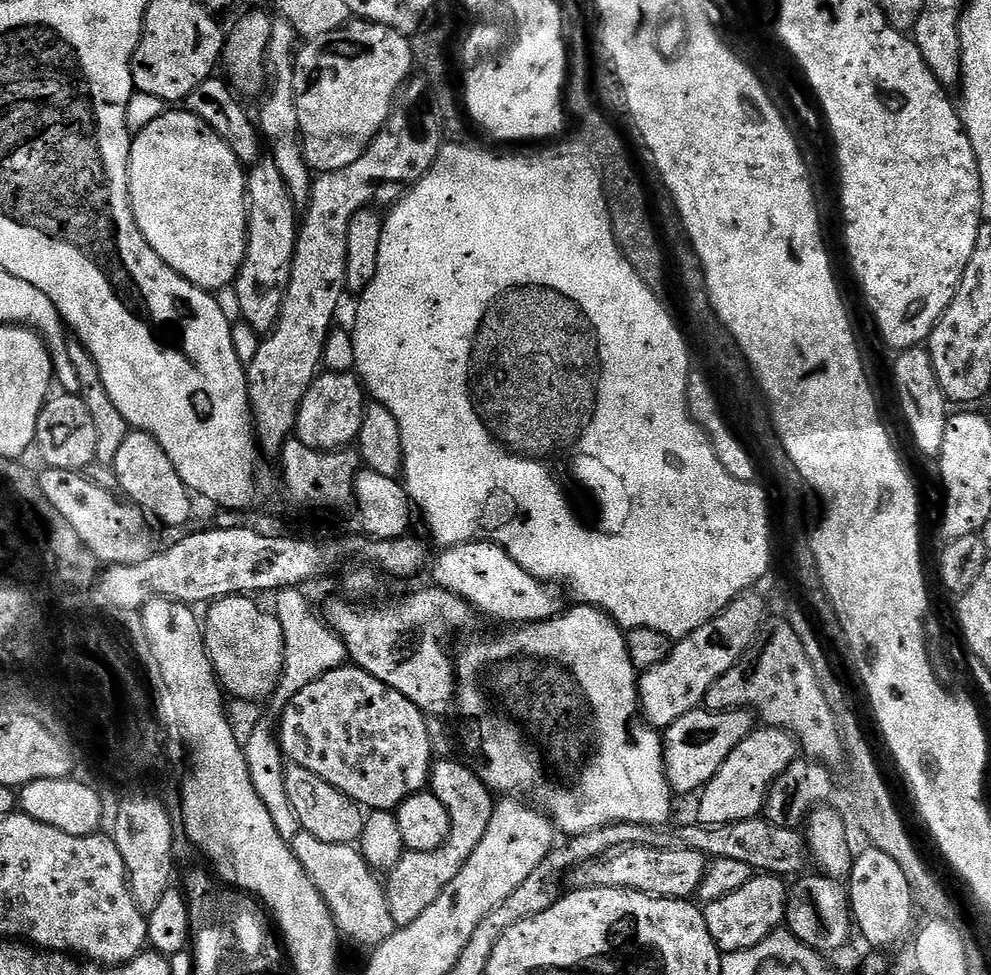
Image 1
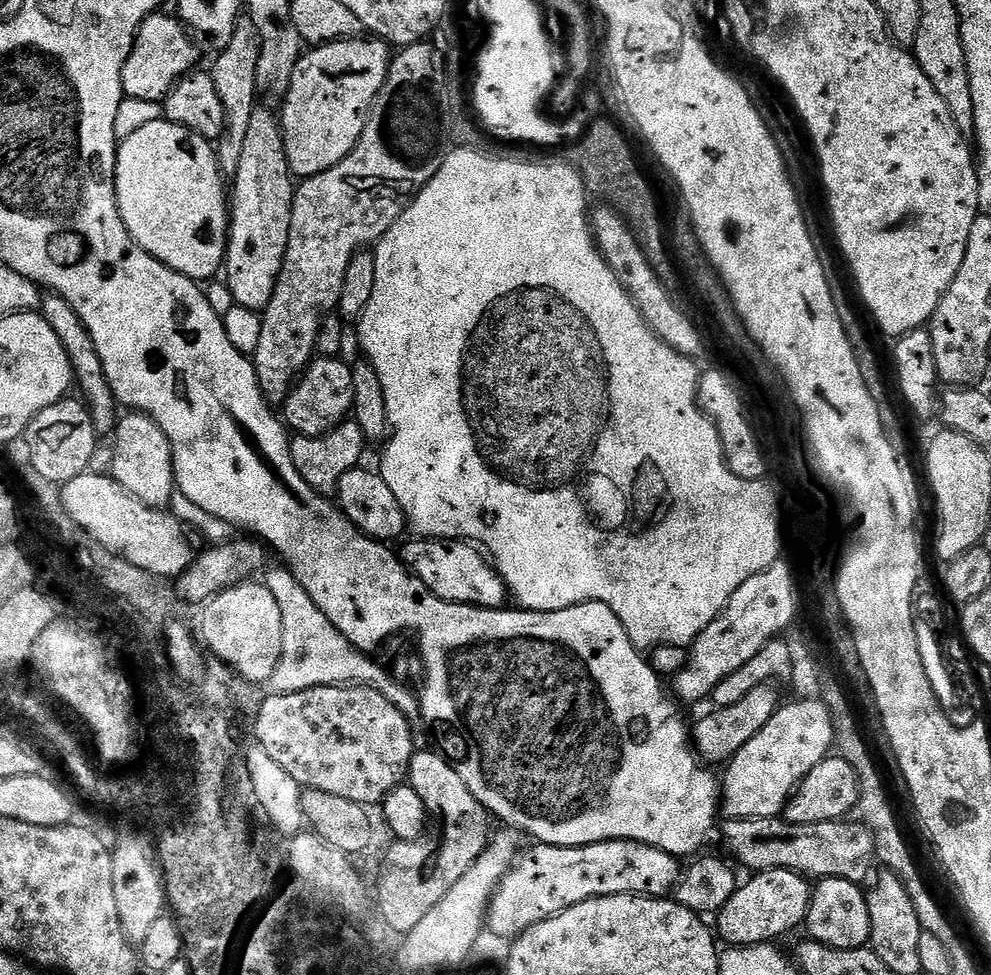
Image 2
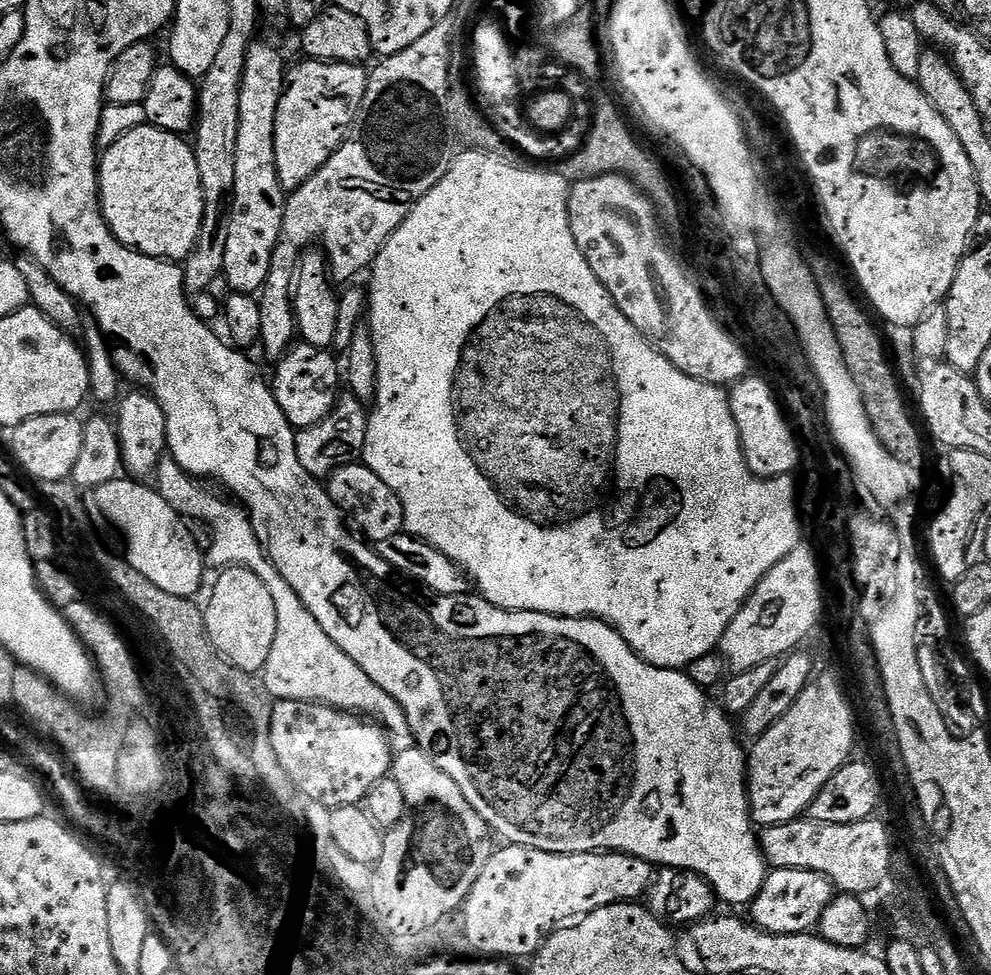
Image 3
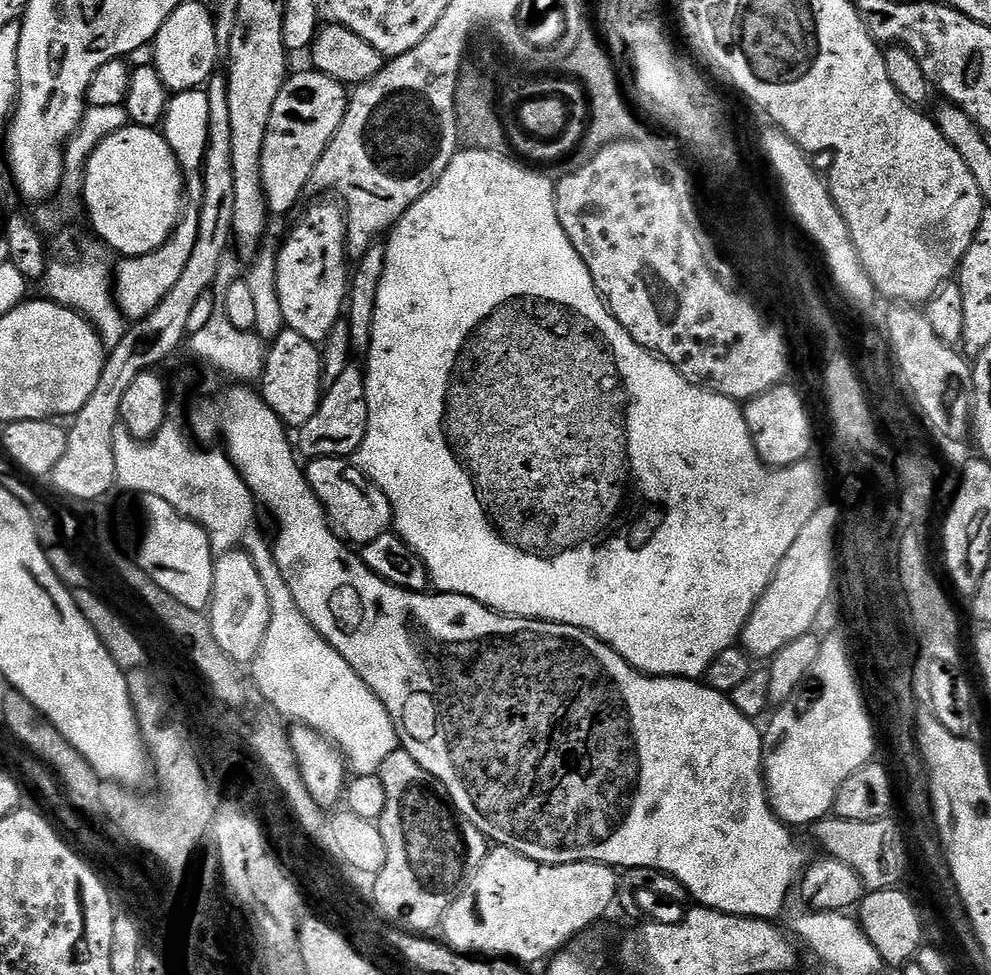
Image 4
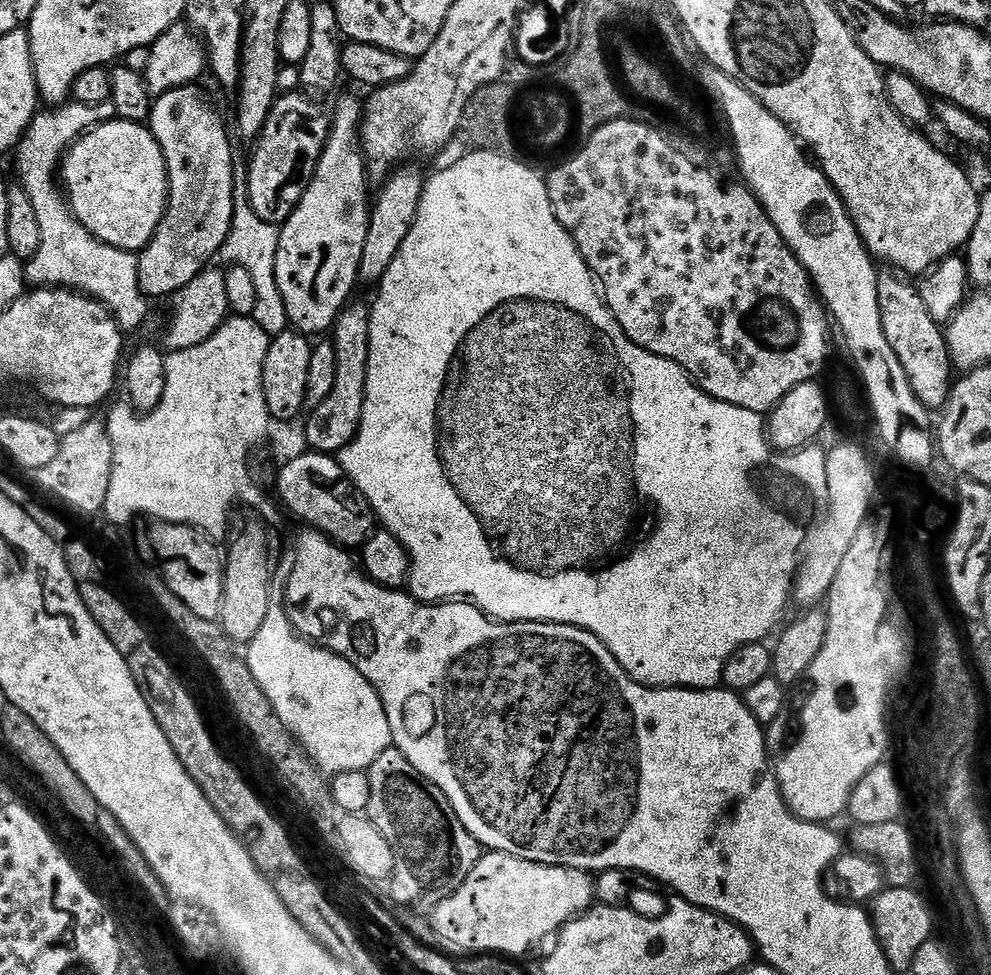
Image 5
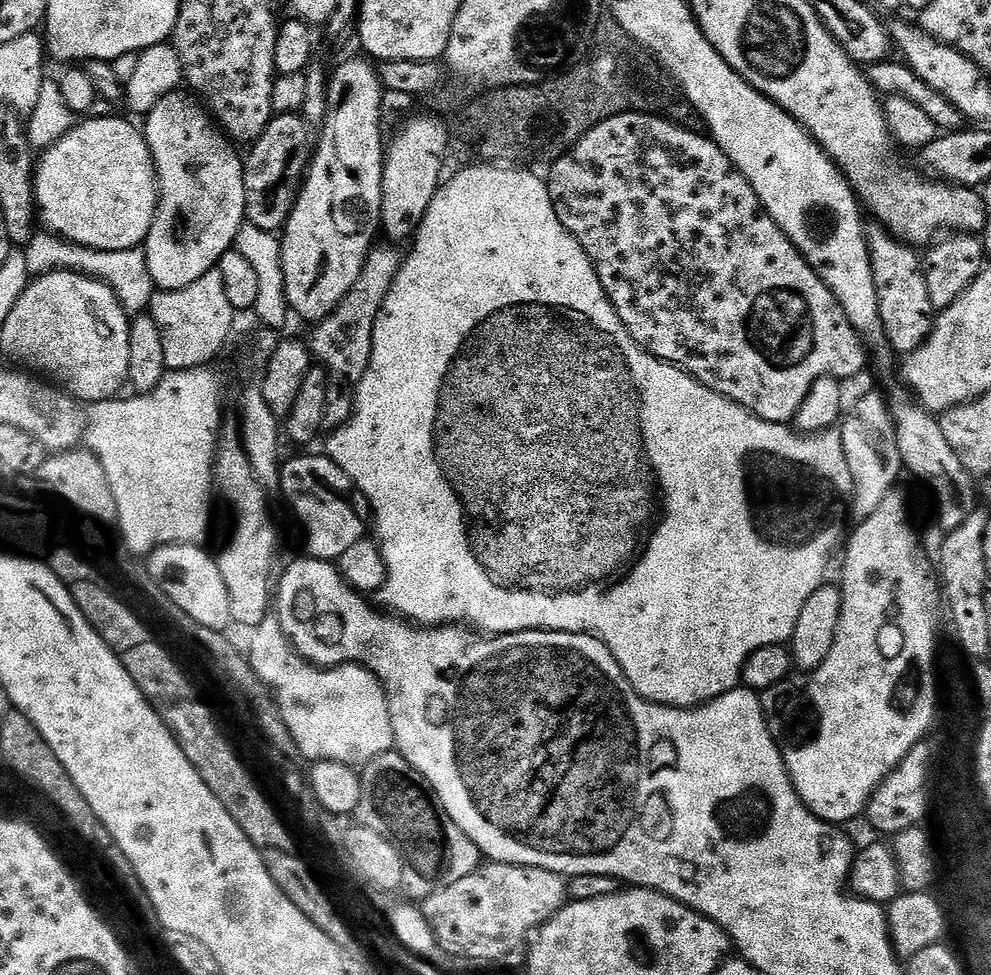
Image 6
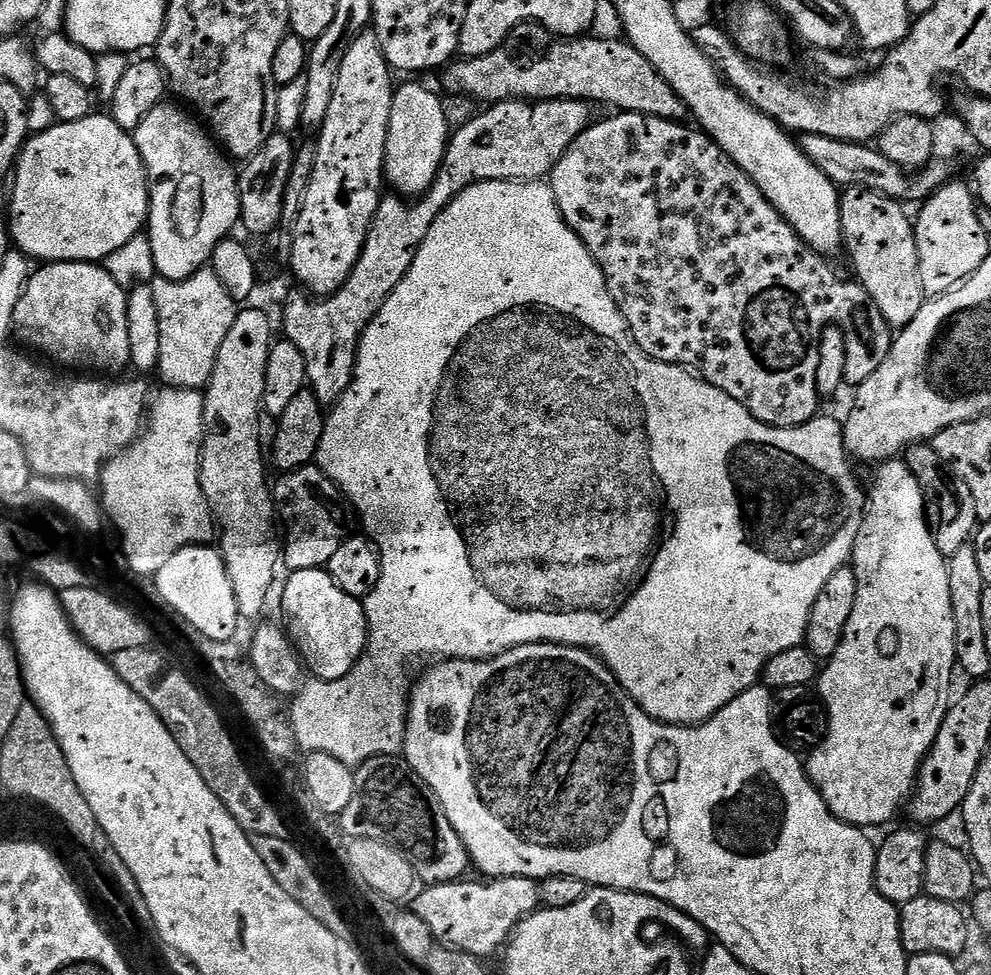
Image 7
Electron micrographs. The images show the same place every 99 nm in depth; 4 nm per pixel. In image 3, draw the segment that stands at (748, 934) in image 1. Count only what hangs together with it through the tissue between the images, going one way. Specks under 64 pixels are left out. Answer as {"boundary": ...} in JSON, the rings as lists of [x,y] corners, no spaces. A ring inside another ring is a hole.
{"boundary":[[[777,868],[769,871],[764,878],[762,890],[750,905],[751,923],[774,934],[798,934],[811,932],[819,925],[826,906],[830,906],[834,885],[822,874],[810,870]]]}

